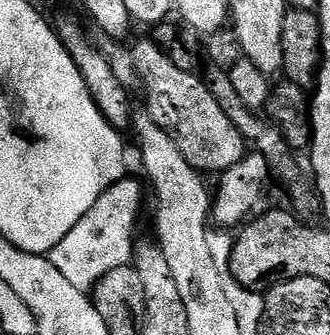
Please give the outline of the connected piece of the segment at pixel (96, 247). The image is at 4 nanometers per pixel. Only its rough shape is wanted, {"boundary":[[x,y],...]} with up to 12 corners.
{"boundary":[[116,182],[48,253],[93,290],[131,263],[142,188]]}

